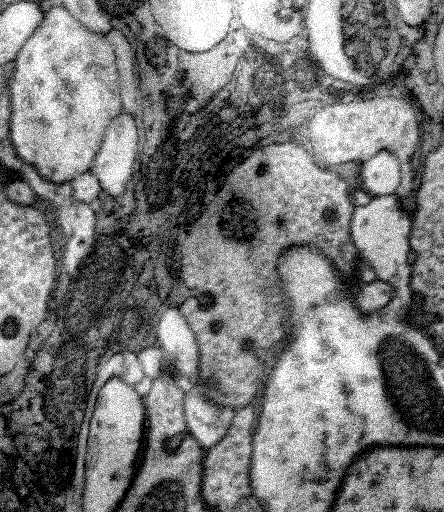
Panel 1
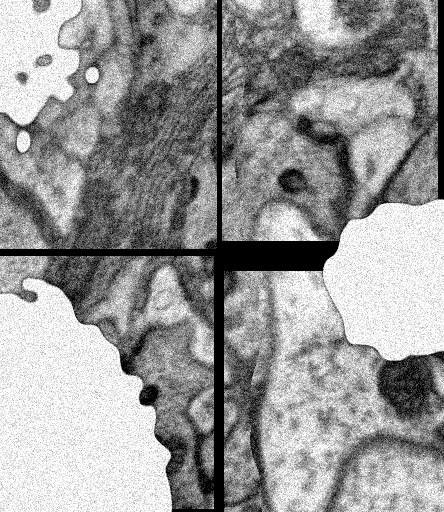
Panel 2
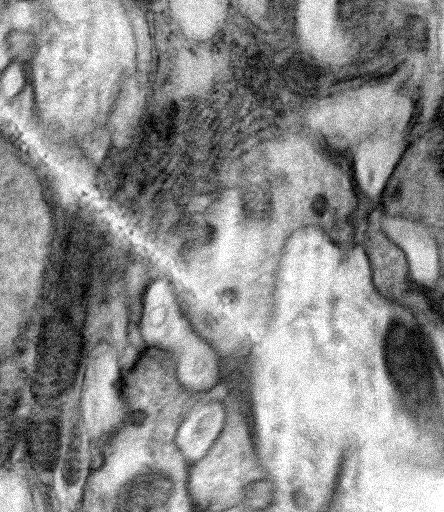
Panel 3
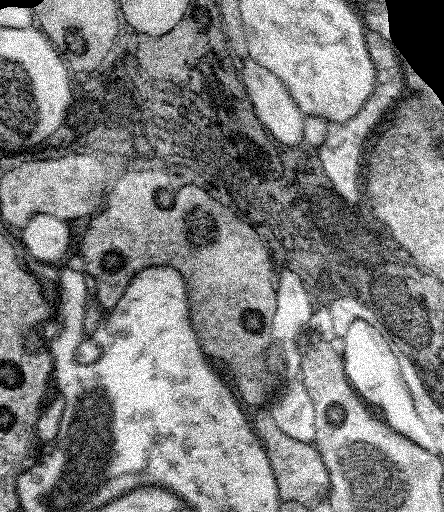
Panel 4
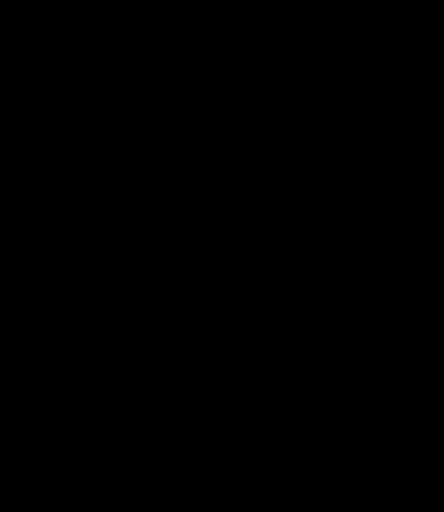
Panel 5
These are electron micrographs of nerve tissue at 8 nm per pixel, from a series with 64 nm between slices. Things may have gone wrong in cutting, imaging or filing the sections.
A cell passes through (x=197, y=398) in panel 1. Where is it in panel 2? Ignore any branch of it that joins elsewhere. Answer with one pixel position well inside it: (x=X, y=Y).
(x=207, y=408)

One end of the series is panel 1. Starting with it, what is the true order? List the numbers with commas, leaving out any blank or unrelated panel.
1, 4, 3, 2

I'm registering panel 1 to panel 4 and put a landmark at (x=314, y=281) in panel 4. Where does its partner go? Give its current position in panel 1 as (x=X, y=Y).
(x=141, y=314)

